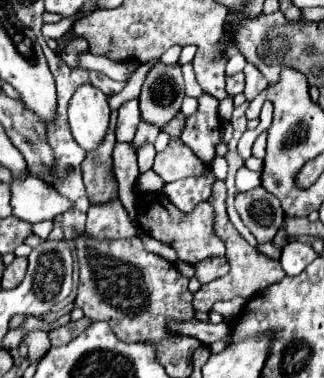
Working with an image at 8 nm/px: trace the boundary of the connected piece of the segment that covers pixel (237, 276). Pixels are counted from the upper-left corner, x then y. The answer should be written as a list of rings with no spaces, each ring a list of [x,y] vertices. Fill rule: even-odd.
[[[217,180],[217,182],[213,184],[213,194],[211,194],[209,202],[213,204],[215,214],[217,214],[217,218],[215,218],[215,232],[217,232],[217,236],[225,242],[225,246],[227,246],[227,254],[225,254],[225,256],[227,256],[227,262],[229,262],[231,270],[229,270],[223,278],[217,278],[217,280],[209,282],[209,284],[201,286],[201,288],[195,292],[193,306],[195,306],[195,310],[201,310],[201,312],[207,312],[207,310],[209,310],[215,302],[219,302],[219,300],[233,300],[233,298],[237,298],[237,296],[251,298],[251,296],[255,296],[257,292],[261,292],[263,288],[281,282],[283,276],[285,276],[285,272],[283,272],[283,268],[281,268],[279,262],[275,262],[275,260],[263,256],[257,248],[249,246],[249,244],[239,236],[239,232],[237,232],[237,230],[233,228],[233,224],[229,222],[229,216],[227,216],[227,210],[225,210],[225,198],[227,198],[225,182]]]

